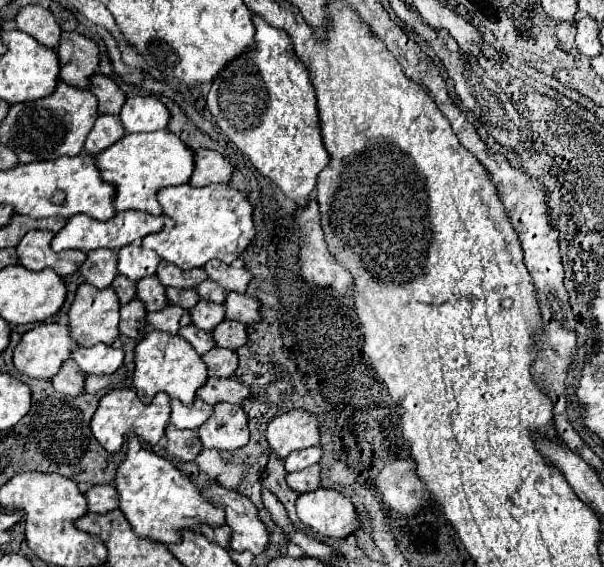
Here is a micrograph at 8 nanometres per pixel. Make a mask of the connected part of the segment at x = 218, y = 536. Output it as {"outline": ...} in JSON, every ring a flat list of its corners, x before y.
{"outline":[[228,525,214,529,214,539,216,539,216,543,218,543,220,547,224,547,226,551,230,551,230,537,232,537,232,529,230,529]]}

